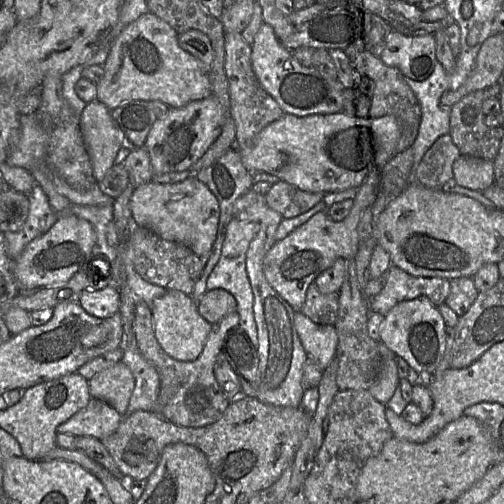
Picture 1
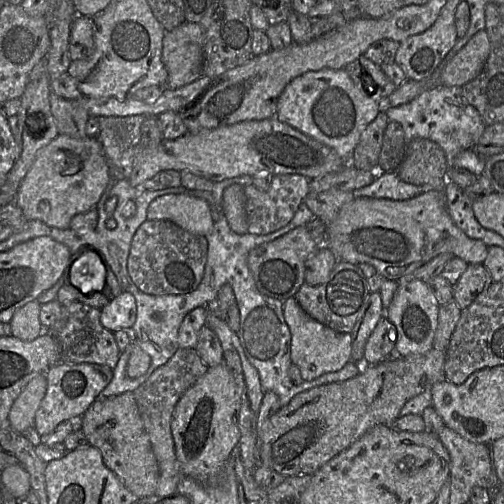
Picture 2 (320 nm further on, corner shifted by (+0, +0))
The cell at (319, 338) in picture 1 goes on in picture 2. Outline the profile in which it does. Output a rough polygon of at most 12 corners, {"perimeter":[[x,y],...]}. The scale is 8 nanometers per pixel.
{"perimeter":[[284,301],[291,361],[304,381],[351,361],[352,333]]}

